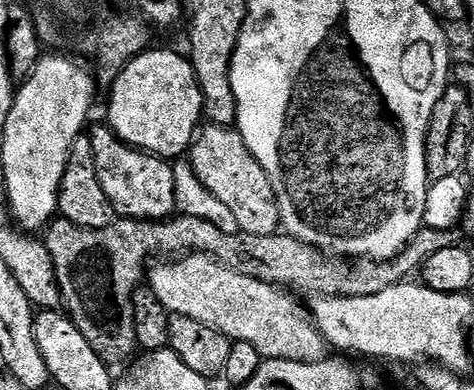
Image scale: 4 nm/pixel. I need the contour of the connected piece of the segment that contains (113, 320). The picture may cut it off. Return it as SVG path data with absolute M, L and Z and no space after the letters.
M196 216L171 217L169 220L151 220L149 222L139 222L137 218L118 218L111 222L108 228L100 228L99 230L81 230L76 224L72 224L68 219L59 217L50 223L44 231L44 241L48 252L52 256L52 264L54 265L54 279L58 281L58 293L60 295L60 306L65 313L69 314L70 319L76 324L76 328L80 328L80 332L84 332L84 340L88 340L88 344L92 344L92 348L107 362L107 364L115 364L114 362L129 363L131 359L139 353L140 347L136 340L136 324L134 323L134 294L140 289L144 282L144 275L148 270L148 263L157 259L159 256L185 256L191 252L196 254L207 254L210 258L222 263L222 265L232 268L236 272L244 276L250 276L261 282L267 282L269 286L285 288L287 291L293 292L295 295L314 294L318 298L351 298L352 296L372 296L384 292L384 288L392 288L398 286L401 282L407 281L411 276L417 275L422 269L422 264L428 256L432 256L432 252L440 252L440 248L448 248L455 245L455 235L448 230L427 230L425 228L419 230L418 235L414 237L405 248L396 255L395 258L389 259L385 264L379 264L374 260L330 260L334 262L326 262L327 255L321 250L317 250L314 246L309 246L291 238L285 232L279 232L272 236L252 236L251 234L237 233L229 234L228 232L220 232L220 228L216 228L216 224L208 224L208 220L196 220Z

